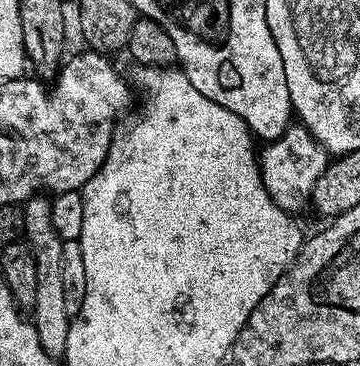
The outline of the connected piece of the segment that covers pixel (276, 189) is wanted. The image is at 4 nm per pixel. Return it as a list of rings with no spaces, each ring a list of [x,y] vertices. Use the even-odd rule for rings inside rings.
[[[299,123],[289,125],[282,136],[267,142],[263,148],[259,150],[258,160],[266,191],[274,199],[274,203],[278,203],[278,207],[293,215],[299,214],[299,209],[311,202],[314,185],[329,165],[328,150],[322,148],[313,139],[312,132]]]

